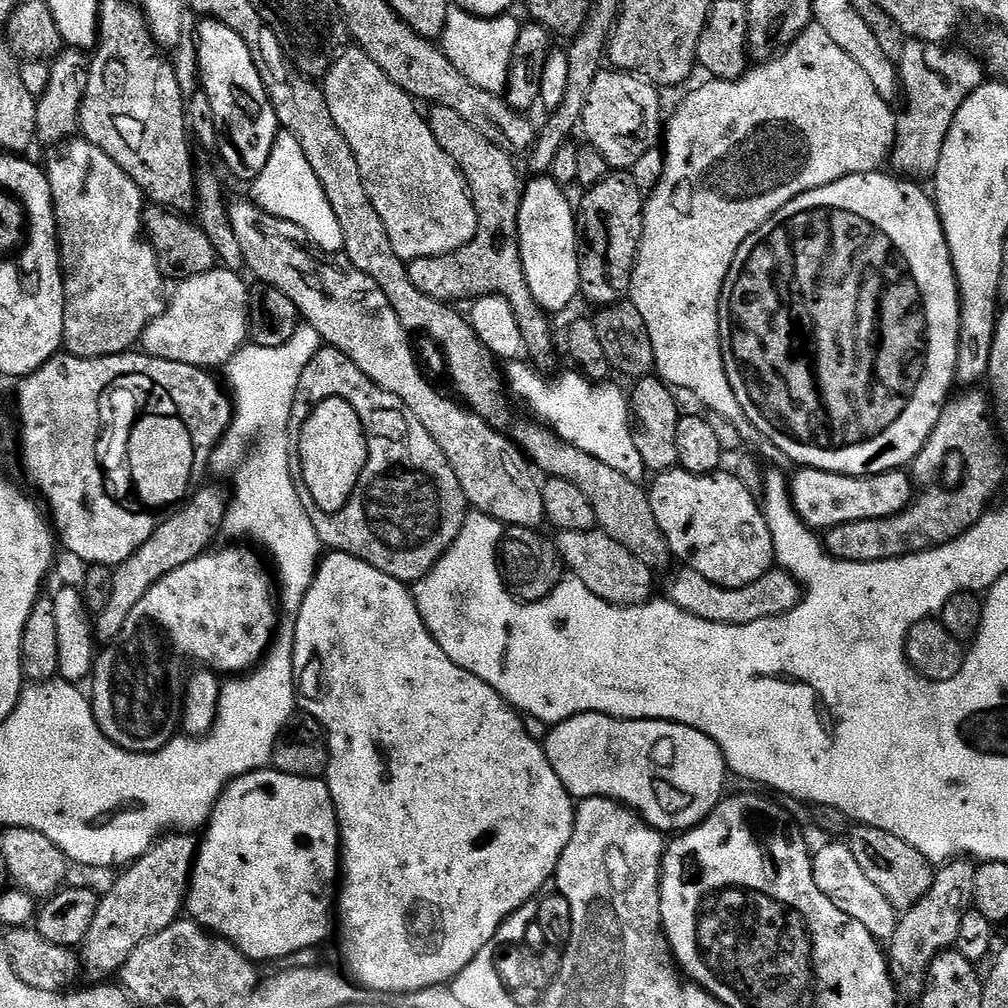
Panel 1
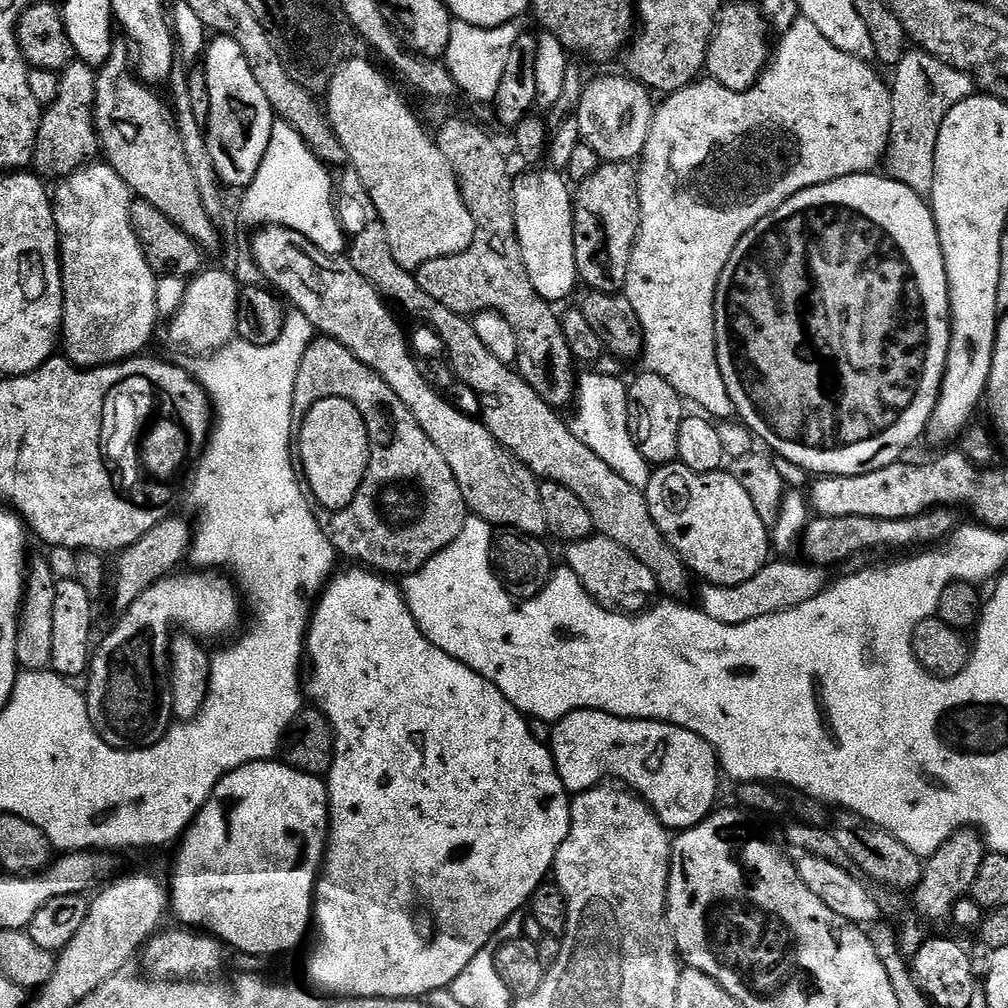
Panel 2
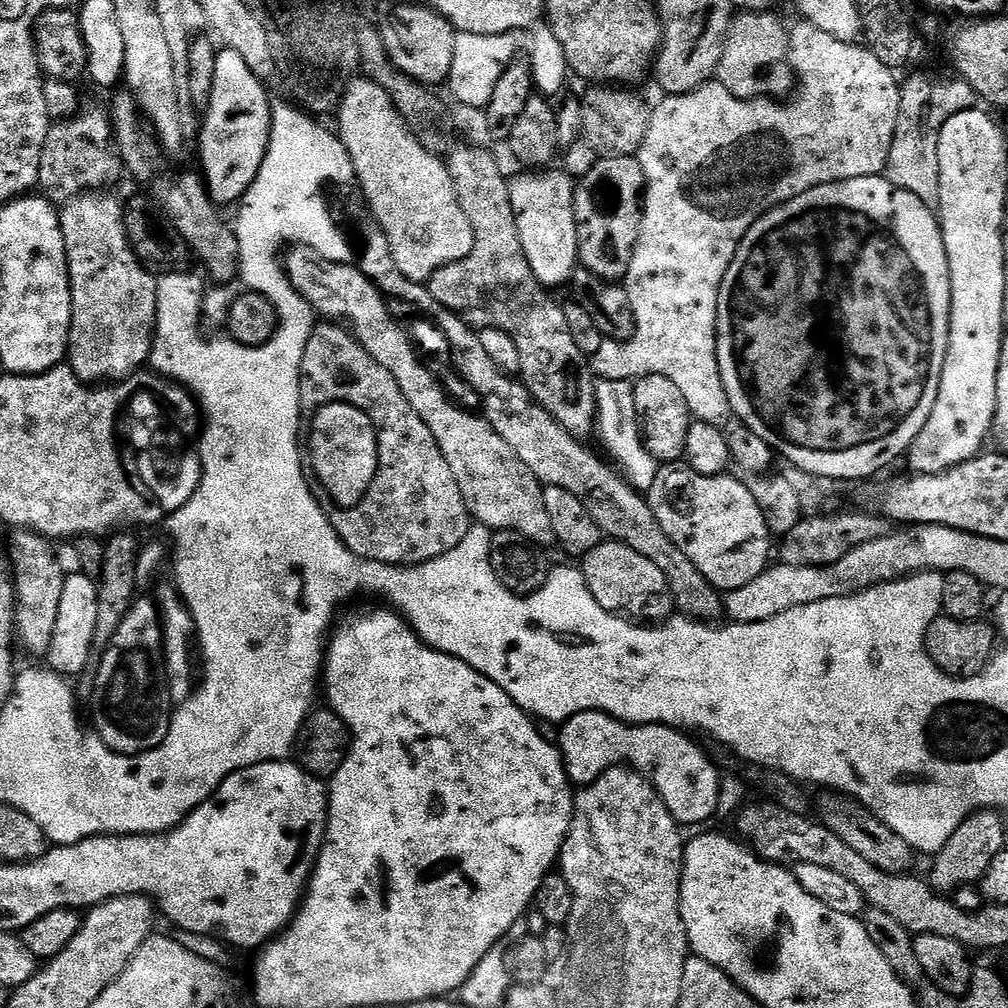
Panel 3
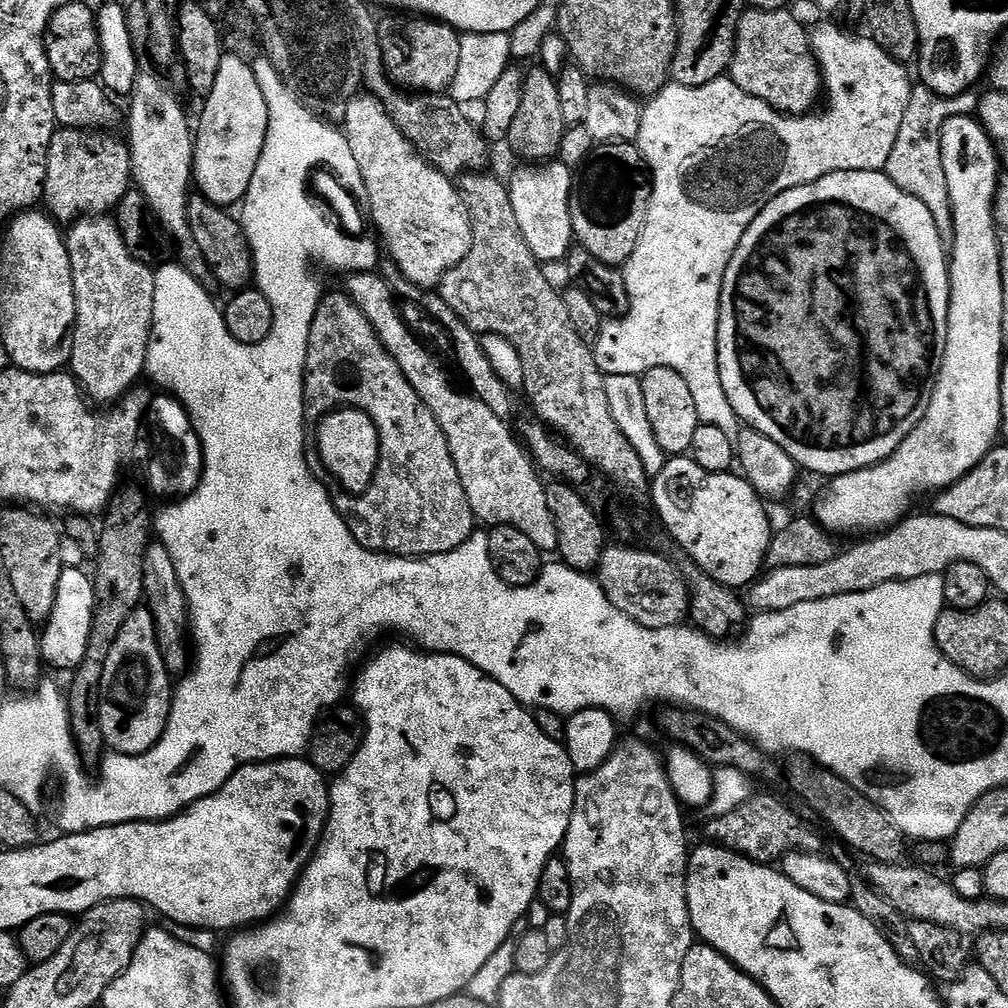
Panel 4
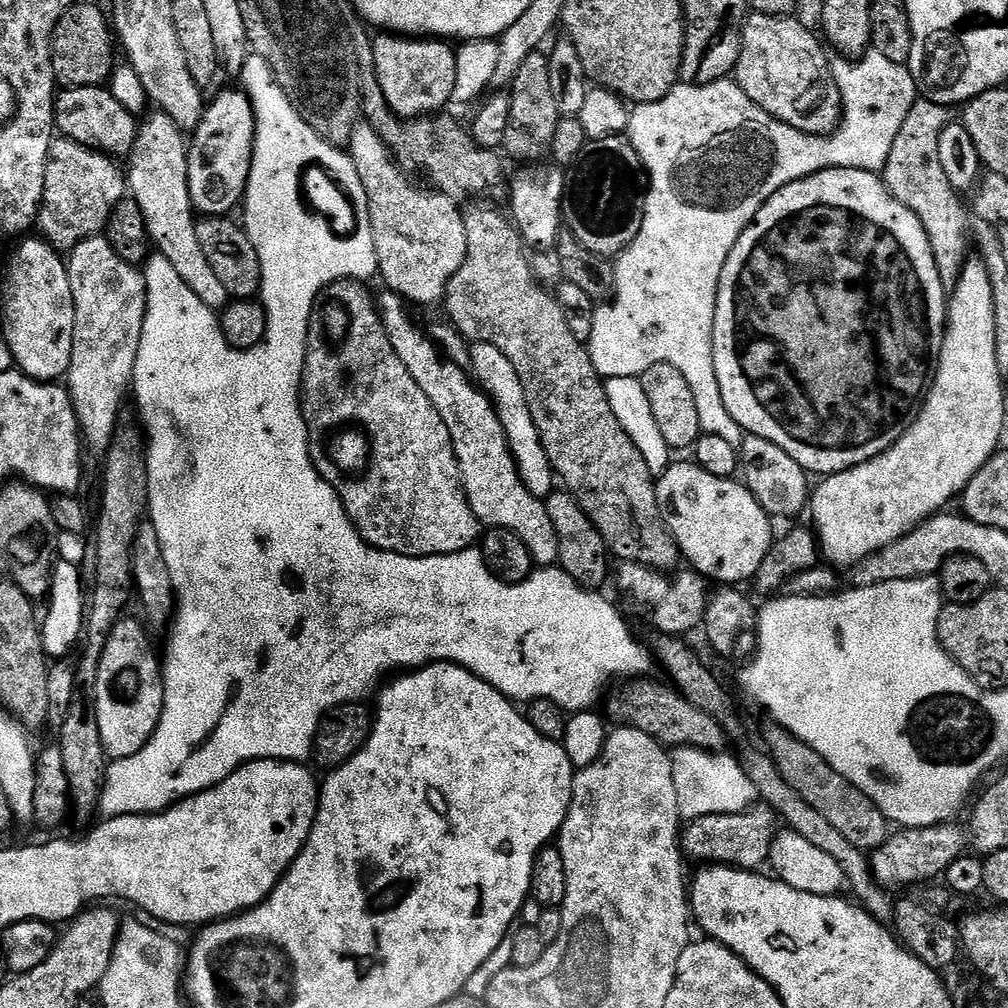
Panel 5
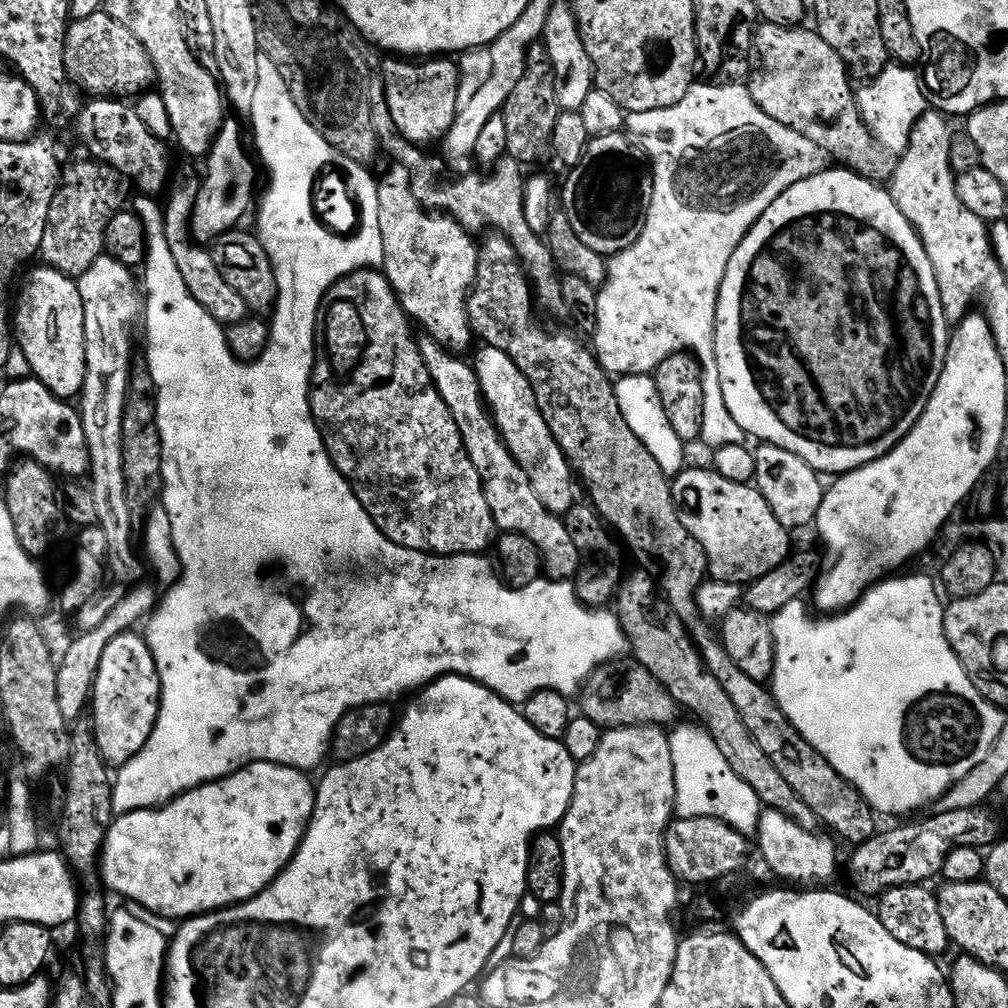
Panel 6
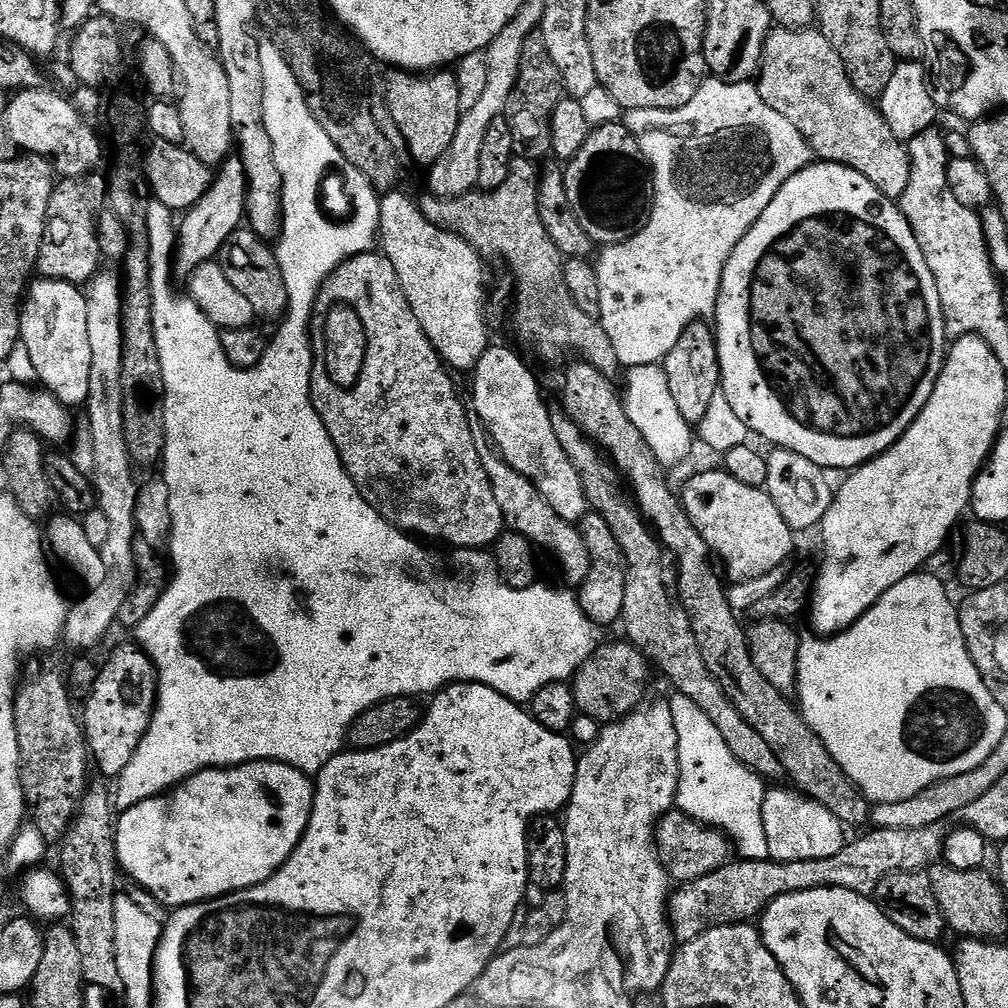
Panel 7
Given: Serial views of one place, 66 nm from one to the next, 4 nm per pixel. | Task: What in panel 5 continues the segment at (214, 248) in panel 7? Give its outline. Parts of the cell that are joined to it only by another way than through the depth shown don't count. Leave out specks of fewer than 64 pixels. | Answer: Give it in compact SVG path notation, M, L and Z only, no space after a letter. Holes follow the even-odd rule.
M247 95L220 96L211 101L200 125L194 129L188 149L189 188L195 211L208 216L224 216L241 207L247 190L256 146L256 118Z

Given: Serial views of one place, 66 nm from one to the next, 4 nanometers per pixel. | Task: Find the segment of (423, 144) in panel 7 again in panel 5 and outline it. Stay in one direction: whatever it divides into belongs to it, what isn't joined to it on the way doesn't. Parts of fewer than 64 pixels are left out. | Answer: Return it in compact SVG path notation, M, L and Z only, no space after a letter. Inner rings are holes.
M376 34L380 36L371 37L370 52L372 48L372 68L376 71L376 84L380 87L380 92L384 95L384 100L388 103L388 108L393 117L399 117L402 121L418 120L421 117L431 117L433 114L440 114L444 108L456 96L456 53L457 49L451 43L445 42L440 38L409 38L399 34Z

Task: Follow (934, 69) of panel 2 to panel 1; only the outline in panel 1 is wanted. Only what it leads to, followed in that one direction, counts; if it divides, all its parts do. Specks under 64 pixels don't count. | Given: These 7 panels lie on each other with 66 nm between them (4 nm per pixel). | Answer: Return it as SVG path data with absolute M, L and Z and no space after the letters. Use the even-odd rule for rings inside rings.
M908 42L898 63L898 83L905 104L904 113L901 111L896 121L896 146L890 164L897 168L897 173L908 178L935 177L954 114L958 114L962 102L966 102L972 91L986 80L985 69L975 55L967 56L948 47L952 46Z

